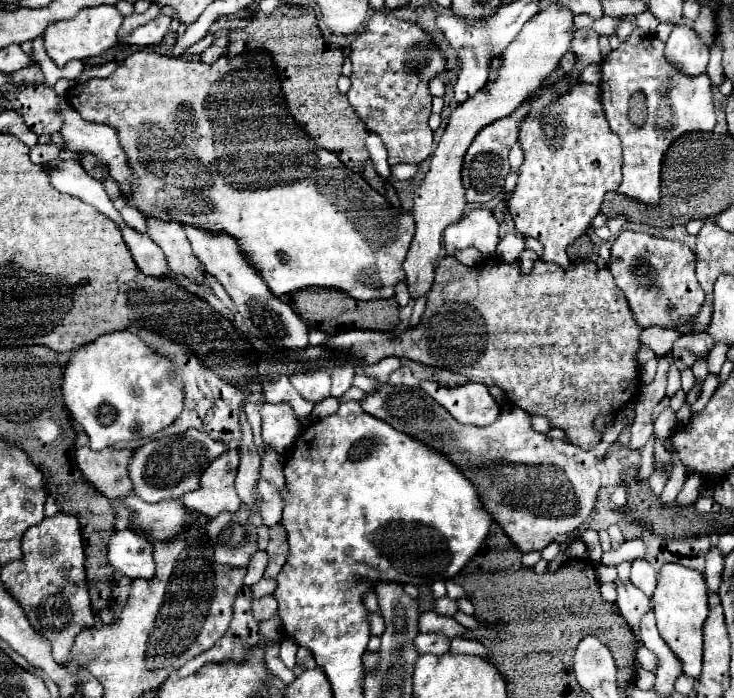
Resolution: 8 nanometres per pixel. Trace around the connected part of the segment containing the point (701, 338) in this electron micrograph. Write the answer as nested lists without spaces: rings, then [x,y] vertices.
[[[687,334],[681,336],[675,344],[673,344],[673,356],[675,356],[675,364],[679,370],[693,366],[697,356],[707,356],[707,352],[711,350],[713,340],[711,334]]]

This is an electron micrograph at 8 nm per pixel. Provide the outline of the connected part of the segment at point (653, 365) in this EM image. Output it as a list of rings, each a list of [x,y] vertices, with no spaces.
[[[655,356],[653,360],[649,360],[649,362],[641,368],[641,382],[643,382],[643,384],[649,384],[649,382],[655,378],[655,370],[657,370],[659,360],[661,360],[661,356]]]

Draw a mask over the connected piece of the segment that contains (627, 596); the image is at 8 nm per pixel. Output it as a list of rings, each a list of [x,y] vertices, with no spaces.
[[[617,580],[617,602],[615,604],[617,604],[621,616],[625,618],[627,626],[631,628],[631,632],[639,640],[641,620],[651,610],[649,598],[637,586],[633,586],[631,582],[619,582]]]

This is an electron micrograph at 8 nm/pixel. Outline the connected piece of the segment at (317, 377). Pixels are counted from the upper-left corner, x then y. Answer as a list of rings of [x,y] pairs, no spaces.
[[[315,370],[307,374],[297,374],[289,378],[297,392],[311,404],[319,404],[327,396],[331,396],[331,378],[327,370]]]

